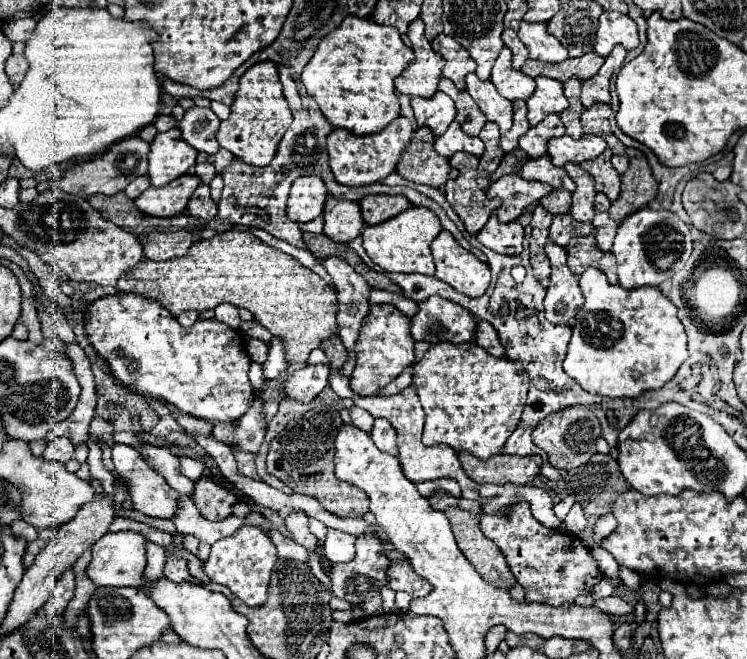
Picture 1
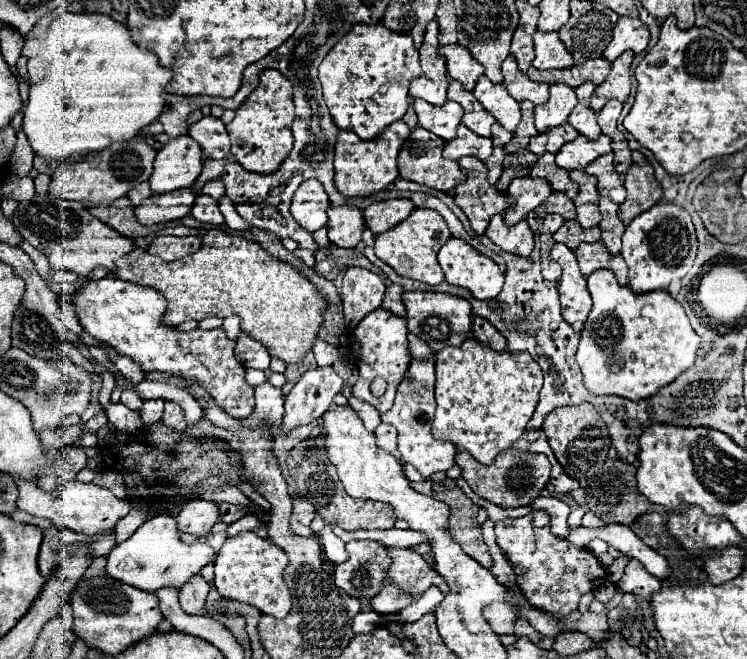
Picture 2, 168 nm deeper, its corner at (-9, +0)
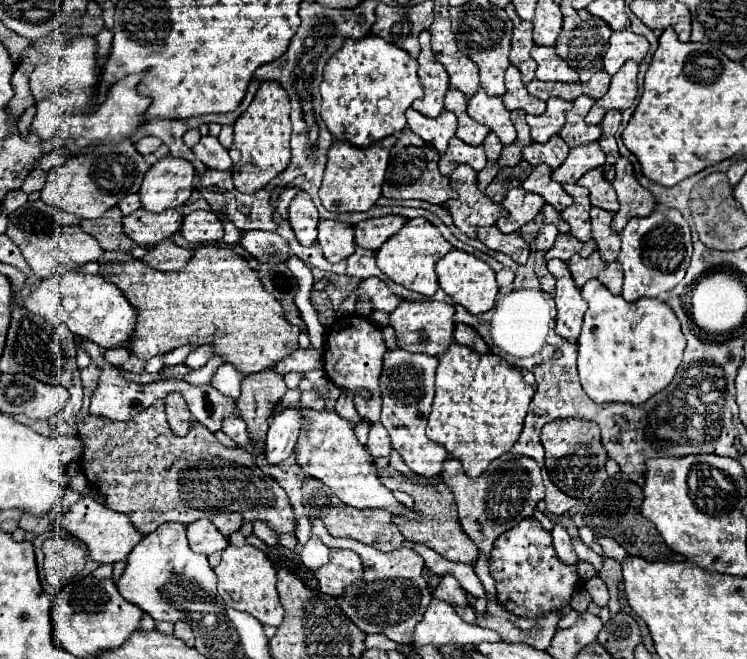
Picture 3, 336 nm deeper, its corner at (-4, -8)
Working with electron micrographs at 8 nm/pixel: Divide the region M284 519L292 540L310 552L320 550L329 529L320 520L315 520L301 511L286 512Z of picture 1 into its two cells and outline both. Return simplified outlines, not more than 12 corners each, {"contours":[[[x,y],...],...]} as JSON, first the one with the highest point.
{"contours":[[[301,511],[284,514],[290,538],[305,550],[318,552],[321,544]],[[309,517],[309,529],[319,544],[325,542],[329,528]]]}

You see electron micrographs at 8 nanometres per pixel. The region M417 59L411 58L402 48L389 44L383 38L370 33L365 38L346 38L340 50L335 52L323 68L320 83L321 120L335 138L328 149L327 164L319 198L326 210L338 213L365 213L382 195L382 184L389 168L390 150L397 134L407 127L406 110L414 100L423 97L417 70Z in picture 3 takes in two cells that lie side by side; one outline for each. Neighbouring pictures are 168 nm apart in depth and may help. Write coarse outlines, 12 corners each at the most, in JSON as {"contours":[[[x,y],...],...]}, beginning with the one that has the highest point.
{"contours":[[[370,33],[323,68],[321,120],[366,148],[407,127],[417,59]],[[386,136],[366,148],[335,140],[319,198],[365,213],[382,195]]]}

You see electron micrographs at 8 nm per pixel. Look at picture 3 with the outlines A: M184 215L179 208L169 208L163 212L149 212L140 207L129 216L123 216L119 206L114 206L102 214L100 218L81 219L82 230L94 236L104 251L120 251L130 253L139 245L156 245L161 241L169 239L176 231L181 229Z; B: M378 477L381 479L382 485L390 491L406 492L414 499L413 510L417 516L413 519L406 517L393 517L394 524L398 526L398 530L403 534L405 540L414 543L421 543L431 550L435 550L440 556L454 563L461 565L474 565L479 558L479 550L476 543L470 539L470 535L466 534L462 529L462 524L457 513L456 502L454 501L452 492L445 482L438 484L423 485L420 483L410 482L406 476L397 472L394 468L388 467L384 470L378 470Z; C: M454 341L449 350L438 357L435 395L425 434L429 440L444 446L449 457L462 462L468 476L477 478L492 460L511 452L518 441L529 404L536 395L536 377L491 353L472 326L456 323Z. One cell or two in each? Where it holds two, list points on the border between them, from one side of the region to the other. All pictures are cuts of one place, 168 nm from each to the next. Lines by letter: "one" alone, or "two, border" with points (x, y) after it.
A: two, border (124, 216), (121, 221), (123, 229), (137, 244)
B: one
C: two, border (455, 342), (467, 345), (480, 353), (490, 353)

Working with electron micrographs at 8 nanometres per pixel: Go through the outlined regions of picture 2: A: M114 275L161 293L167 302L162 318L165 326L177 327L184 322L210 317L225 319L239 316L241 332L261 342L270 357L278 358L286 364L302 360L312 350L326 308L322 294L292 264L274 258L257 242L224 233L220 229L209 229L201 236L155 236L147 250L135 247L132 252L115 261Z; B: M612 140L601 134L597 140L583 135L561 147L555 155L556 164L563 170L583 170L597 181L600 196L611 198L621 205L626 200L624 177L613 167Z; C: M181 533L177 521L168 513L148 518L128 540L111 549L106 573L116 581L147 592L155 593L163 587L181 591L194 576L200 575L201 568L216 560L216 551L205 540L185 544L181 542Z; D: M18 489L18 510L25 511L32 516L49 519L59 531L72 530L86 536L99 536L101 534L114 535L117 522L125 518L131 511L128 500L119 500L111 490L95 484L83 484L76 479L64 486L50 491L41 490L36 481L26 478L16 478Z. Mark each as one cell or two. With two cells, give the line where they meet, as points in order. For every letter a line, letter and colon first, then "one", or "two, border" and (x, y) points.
A: two, border (201, 236), (199, 249), (179, 259), (166, 260), (146, 250)
B: two, border (611, 153), (596, 157), (584, 168), (585, 170)
C: one
D: one

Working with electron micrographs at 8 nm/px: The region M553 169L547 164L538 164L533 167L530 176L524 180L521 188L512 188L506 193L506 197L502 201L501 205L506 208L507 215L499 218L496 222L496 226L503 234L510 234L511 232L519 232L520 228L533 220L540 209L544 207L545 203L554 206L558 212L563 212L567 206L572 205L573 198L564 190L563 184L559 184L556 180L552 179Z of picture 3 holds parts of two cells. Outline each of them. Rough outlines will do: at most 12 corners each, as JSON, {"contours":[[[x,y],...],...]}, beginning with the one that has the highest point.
{"contours":[[[547,164],[533,167],[522,188],[563,212],[573,198]],[[521,188],[506,193],[507,215],[496,226],[503,234],[519,232],[545,200]]]}

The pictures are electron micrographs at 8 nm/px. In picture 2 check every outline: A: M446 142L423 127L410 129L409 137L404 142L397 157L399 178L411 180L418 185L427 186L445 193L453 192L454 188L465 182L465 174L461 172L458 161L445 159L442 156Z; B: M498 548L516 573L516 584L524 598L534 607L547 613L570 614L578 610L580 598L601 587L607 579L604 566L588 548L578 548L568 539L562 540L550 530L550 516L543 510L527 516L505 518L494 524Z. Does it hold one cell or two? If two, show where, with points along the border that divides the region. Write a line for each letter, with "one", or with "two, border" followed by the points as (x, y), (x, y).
A: one
B: one

